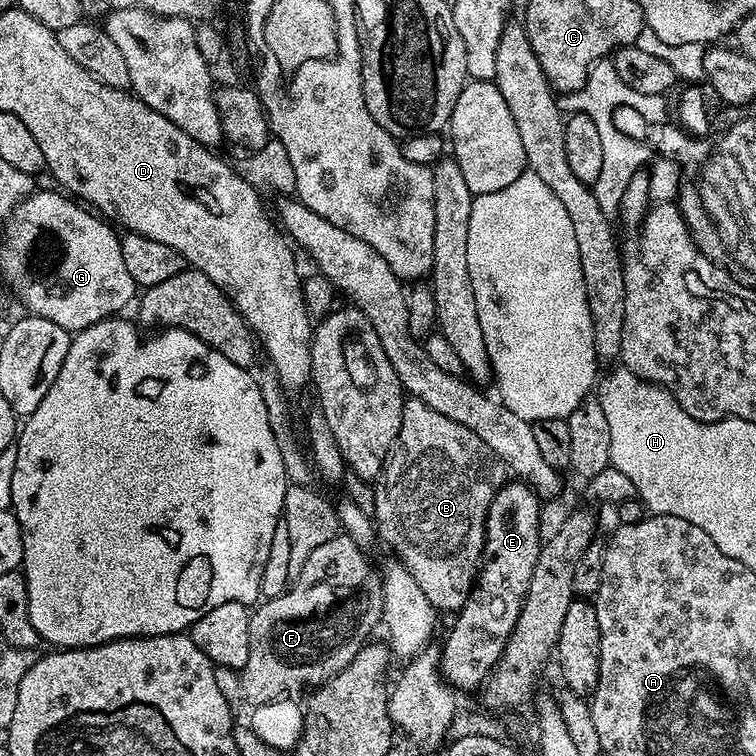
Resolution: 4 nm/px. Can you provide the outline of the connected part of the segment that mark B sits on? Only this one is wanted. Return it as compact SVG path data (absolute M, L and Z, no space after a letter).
M405 399L398 438L384 459L384 469L375 485L375 531L380 540L384 539L396 551L395 559L413 576L429 602L441 613L459 613L476 583L484 554L484 523L494 495L492 464L492 451L478 434L446 418L446 414L438 414L438 410L426 406L421 400Z

